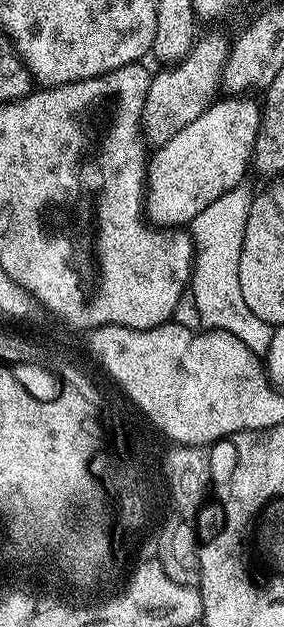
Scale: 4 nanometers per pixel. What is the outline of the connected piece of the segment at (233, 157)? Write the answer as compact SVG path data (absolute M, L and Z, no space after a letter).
M251 97L223 98L204 109L197 121L189 121L173 141L154 148L155 156L150 156L145 176L145 215L152 224L163 229L190 225L205 205L244 182L243 174L252 162L261 107Z

